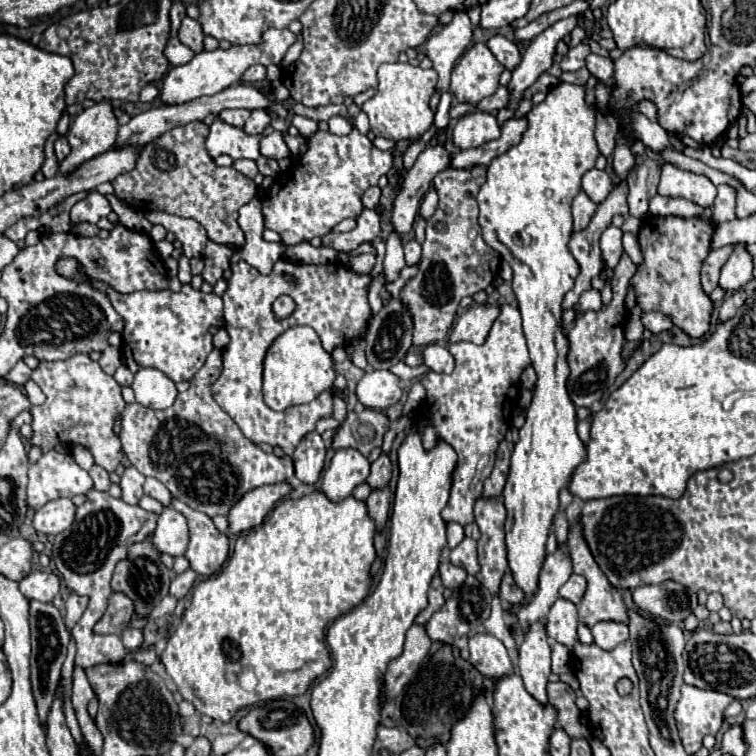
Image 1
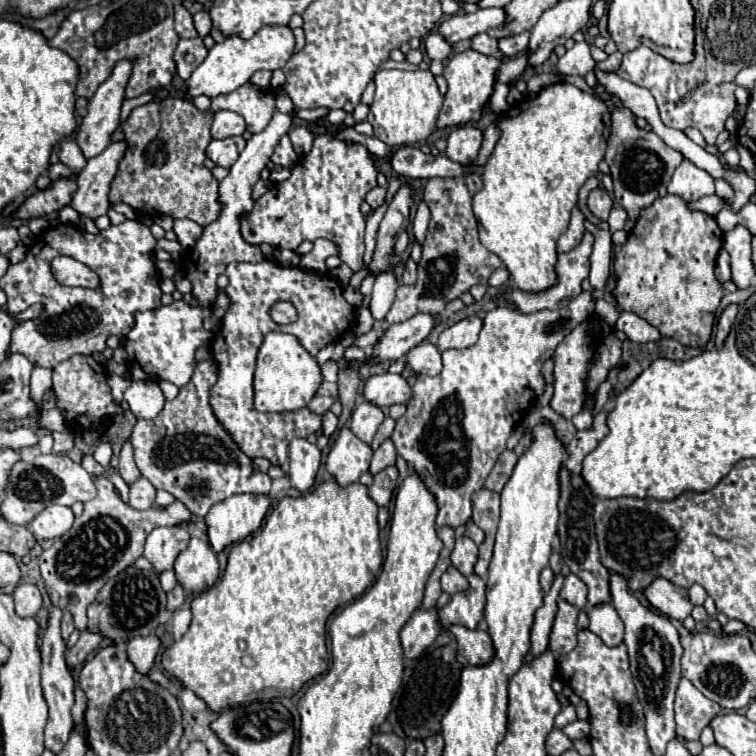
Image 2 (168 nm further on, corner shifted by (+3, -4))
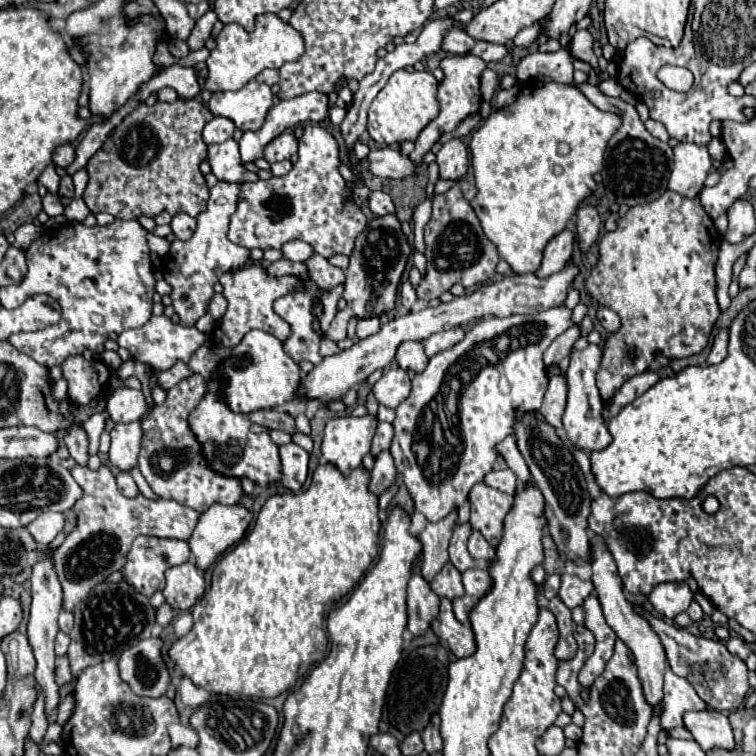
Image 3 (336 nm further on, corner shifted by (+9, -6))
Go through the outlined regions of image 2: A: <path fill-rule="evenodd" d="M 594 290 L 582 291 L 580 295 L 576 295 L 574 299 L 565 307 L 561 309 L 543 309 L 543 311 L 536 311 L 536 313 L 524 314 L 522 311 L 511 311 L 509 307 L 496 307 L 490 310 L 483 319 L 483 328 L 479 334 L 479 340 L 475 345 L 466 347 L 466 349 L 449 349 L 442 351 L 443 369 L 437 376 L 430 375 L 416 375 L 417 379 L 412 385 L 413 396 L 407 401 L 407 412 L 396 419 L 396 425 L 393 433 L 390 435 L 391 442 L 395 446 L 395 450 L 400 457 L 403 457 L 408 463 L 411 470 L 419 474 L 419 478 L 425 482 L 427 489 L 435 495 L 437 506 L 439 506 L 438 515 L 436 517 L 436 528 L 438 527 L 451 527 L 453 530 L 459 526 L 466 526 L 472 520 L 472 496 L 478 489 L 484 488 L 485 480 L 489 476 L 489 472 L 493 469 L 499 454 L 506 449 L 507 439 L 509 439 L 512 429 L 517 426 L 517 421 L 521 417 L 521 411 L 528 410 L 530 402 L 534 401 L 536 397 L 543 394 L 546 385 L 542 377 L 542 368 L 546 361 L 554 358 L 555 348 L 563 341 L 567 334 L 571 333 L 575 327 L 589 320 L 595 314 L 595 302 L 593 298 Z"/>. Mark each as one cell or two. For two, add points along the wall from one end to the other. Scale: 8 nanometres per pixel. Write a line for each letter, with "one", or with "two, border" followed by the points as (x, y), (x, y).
A: one

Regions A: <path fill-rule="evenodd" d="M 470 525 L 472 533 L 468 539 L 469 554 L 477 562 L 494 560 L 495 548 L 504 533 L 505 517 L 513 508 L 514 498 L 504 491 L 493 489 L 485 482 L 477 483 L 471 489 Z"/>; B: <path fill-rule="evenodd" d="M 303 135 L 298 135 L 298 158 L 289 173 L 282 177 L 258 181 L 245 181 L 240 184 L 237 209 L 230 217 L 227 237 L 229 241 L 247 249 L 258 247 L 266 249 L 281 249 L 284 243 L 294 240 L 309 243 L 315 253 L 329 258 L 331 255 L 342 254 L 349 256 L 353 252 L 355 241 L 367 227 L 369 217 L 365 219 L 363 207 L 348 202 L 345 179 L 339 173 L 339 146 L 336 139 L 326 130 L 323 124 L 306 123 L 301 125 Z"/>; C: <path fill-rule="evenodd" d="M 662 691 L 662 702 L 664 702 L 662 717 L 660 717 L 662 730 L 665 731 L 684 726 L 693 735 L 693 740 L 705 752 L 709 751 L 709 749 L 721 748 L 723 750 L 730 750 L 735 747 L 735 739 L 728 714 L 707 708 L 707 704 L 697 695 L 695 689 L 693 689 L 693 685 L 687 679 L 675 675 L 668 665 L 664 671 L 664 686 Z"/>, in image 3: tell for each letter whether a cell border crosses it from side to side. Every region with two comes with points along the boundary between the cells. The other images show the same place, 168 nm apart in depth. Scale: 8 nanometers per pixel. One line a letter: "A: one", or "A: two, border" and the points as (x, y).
A: two, border (473, 529), (484, 538), (494, 548)
B: one
C: two, border (706, 708), (702, 710), (688, 710), (682, 717), (683, 725)

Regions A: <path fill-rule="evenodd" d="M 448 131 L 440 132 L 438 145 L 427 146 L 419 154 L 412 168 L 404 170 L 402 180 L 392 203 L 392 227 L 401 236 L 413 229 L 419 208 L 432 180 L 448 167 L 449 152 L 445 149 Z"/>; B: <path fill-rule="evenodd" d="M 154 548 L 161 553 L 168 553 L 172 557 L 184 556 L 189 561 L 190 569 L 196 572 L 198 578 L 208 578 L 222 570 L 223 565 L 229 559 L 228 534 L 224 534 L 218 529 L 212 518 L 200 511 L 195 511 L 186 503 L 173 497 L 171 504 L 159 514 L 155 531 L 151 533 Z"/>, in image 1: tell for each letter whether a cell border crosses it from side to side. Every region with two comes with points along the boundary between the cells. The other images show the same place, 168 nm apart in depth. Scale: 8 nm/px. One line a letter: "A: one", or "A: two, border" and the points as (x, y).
A: one
B: two, border (171, 503), (185, 518), (188, 527), (188, 542), (183, 555)

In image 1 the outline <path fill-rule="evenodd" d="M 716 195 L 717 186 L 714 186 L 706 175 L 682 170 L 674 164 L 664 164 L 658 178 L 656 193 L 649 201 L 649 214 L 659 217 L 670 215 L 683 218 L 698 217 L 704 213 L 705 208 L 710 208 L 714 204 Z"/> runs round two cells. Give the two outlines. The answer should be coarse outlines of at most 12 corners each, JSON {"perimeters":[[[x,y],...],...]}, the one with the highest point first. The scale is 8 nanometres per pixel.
{"perimeters":[[[664,164],[656,193],[710,208],[717,186],[706,175]],[[653,194],[649,214],[698,217],[705,208],[693,201]]]}

